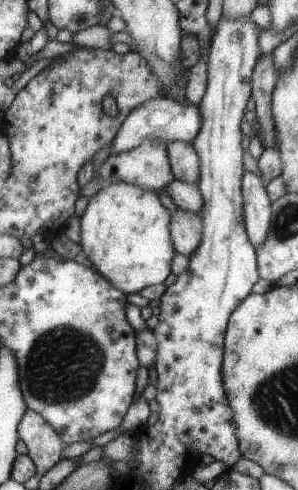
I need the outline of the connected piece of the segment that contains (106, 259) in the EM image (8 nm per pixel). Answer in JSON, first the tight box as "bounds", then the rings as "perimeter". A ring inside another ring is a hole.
{"bounds":[78,182,176,296],"perimeter":[[[125,182],[107,184],[91,196],[80,217],[78,245],[97,273],[125,296],[163,283],[170,274],[170,264],[176,254],[169,236],[169,213],[159,203],[157,194]]]}

